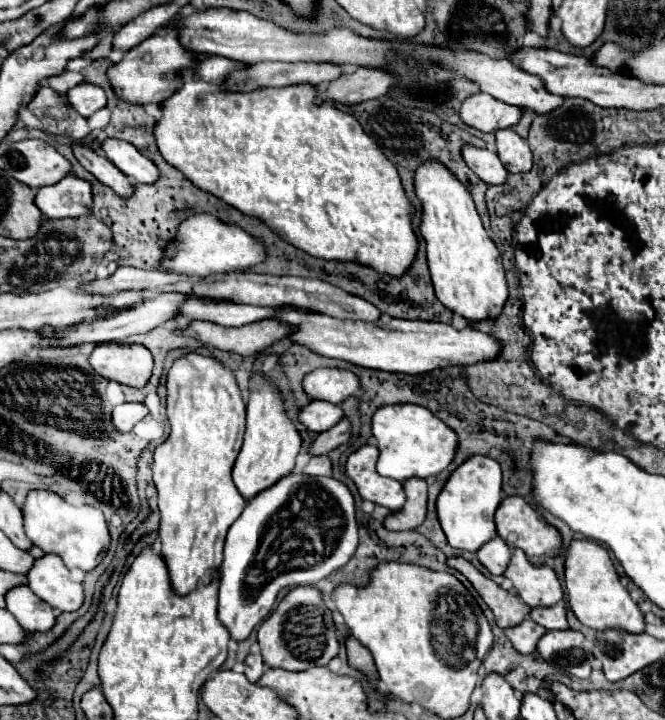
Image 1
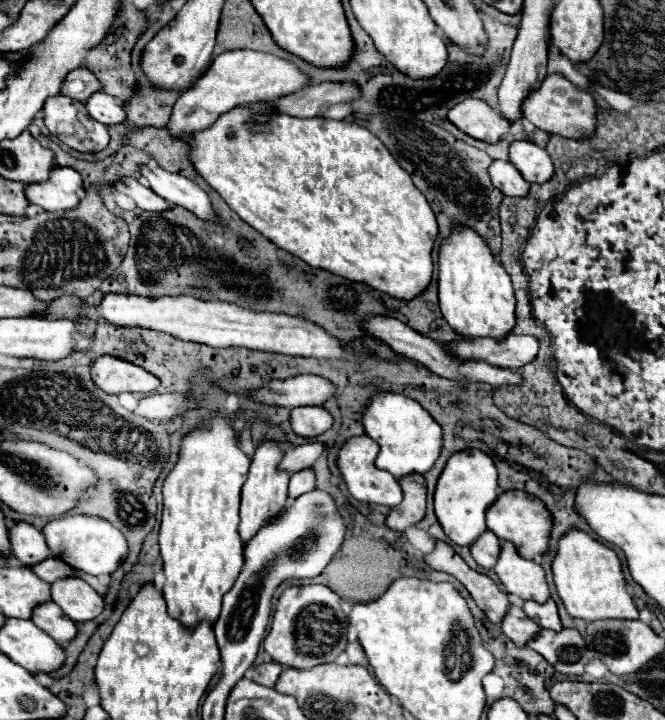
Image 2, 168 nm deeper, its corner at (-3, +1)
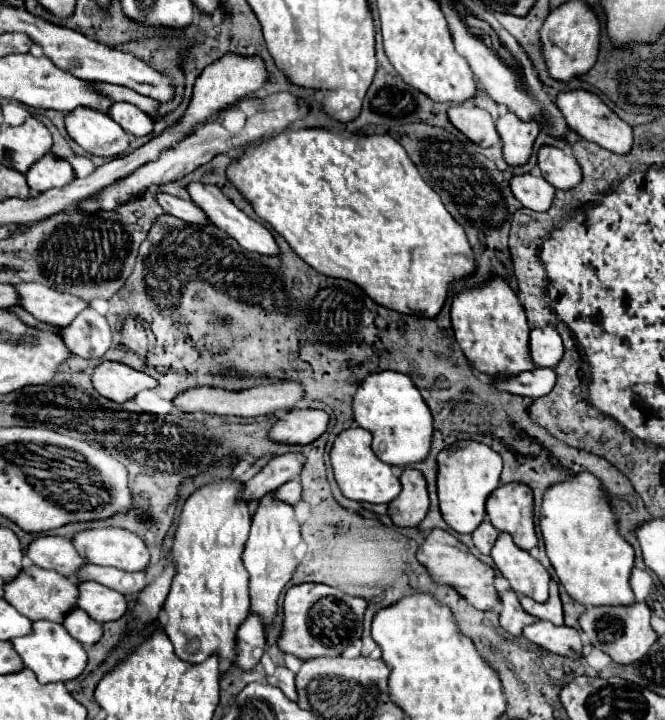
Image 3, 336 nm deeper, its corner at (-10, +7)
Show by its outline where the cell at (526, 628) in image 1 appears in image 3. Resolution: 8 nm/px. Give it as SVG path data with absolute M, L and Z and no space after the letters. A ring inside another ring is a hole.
M513 590L501 592L501 614L499 614L499 624L513 636L519 636L525 626L537 622L535 616L523 610L519 596Z

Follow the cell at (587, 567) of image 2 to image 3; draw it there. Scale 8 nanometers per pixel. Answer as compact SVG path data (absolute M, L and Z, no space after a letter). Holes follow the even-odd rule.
M579 474L551 486L543 496L539 524L555 574L573 600L583 606L635 604L635 594L629 584L635 554L631 544L619 536L615 516L595 476Z

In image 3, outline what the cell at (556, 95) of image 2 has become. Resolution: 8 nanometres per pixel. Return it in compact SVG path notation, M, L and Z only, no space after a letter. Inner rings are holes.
M563 90L557 94L555 104L565 118L567 128L577 132L583 140L595 142L617 154L627 154L627 150L631 150L631 144L633 144L631 126L627 122L623 122L609 106L605 106L597 94L593 94L589 90Z

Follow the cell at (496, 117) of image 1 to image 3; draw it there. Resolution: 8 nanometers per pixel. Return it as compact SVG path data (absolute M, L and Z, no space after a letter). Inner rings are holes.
M453 106L449 108L449 120L475 144L481 148L499 144L499 132L491 114L479 106Z

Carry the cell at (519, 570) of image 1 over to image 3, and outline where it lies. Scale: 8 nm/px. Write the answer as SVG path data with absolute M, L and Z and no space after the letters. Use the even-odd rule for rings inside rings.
M499 534L497 542L491 550L491 558L517 594L529 596L539 602L547 600L549 580L551 580L549 572L529 552L521 550L511 540L511 536Z

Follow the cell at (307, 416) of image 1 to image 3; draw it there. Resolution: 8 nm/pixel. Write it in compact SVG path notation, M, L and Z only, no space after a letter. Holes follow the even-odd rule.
M289 410L271 428L271 438L287 444L309 444L317 440L327 430L327 426L329 414L325 410Z

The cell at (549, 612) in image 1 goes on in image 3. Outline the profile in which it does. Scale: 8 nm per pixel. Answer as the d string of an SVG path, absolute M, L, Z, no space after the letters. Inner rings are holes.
M551 582L551 586L549 586L549 600L543 602L543 604L539 604L533 598L527 598L527 596L521 596L519 600L521 600L521 606L529 614L537 616L539 620L547 620L547 622L551 622L555 626L563 624L563 604L561 604L561 598L559 598L557 582Z

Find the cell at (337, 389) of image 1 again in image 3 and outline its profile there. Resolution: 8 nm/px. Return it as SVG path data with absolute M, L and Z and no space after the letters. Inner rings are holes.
M279 380L279 382L267 382L245 390L225 390L225 388L213 388L213 386L197 386L179 392L173 398L173 404L183 412L209 412L209 414L235 414L245 418L255 416L267 416L267 414L285 414L289 412L299 400L305 398L305 388L297 380Z

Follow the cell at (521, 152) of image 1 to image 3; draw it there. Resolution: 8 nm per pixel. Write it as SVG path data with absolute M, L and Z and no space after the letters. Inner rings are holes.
M543 144L537 152L537 166L541 176L555 188L571 190L581 180L581 168L577 160L567 152L555 146Z

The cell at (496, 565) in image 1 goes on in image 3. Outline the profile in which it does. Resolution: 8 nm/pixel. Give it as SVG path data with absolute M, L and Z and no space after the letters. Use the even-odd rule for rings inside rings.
M489 520L479 524L479 528L473 532L473 544L477 546L477 550L481 554L489 554L491 548L495 546L497 538L499 538L499 530Z

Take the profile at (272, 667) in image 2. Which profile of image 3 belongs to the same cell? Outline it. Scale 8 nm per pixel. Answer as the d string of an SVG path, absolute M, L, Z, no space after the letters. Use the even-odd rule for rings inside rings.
M277 666L275 672L271 676L267 676L267 682L281 688L283 694L291 700L297 700L297 692L295 692L295 674L285 668L285 666Z

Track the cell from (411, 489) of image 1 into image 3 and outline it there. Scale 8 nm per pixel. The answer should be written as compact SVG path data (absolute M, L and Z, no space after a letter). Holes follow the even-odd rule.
M405 468L401 474L401 484L401 494L389 504L389 516L395 526L417 526L429 510L425 476L415 468Z

